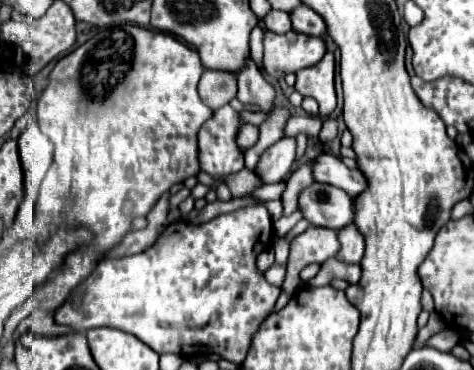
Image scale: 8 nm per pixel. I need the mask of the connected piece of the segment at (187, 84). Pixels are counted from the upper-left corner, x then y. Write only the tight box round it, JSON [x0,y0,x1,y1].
[33,24,211,336]

